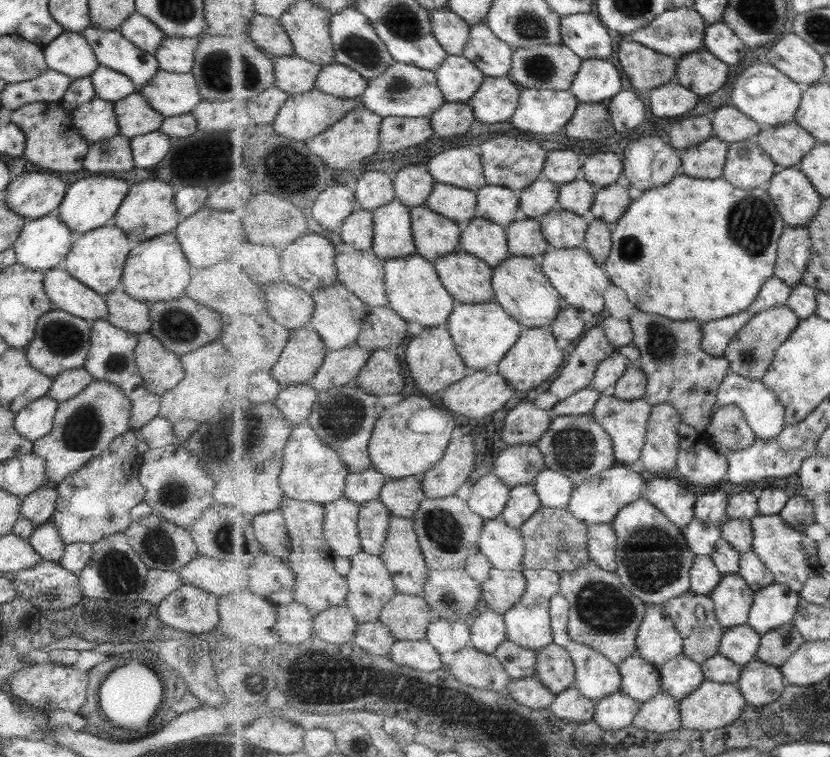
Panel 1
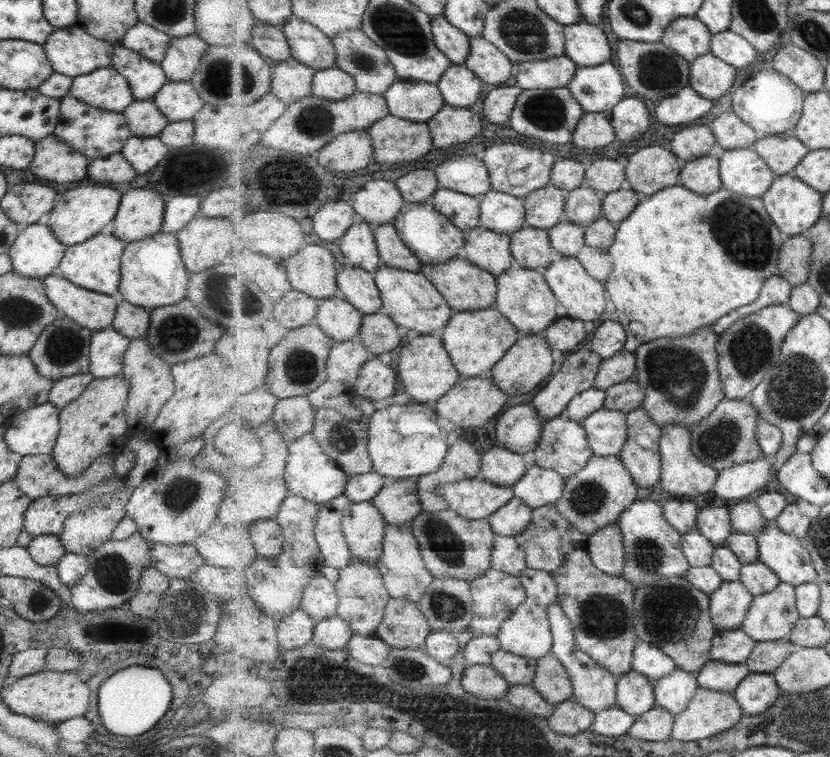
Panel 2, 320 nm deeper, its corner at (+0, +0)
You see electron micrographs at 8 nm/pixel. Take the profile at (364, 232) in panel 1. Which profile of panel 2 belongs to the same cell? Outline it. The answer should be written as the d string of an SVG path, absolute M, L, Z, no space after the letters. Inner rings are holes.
M358 219L339 239L338 245L346 258L346 263L364 268L367 272L378 271L382 256L376 243L373 224Z

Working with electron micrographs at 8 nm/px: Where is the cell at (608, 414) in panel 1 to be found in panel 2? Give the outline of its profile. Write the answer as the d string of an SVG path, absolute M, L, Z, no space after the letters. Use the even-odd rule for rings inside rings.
M603 408L581 422L595 455L620 456L628 441L627 415Z

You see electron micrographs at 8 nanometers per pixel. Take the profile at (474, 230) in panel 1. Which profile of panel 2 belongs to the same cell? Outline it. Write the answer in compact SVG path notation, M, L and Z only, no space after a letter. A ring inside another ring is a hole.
M479 226L467 232L464 257L479 268L487 269L496 276L510 270L514 263L512 237Z

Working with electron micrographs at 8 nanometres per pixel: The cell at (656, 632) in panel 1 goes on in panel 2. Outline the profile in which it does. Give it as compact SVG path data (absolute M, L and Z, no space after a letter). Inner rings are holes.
M639 640L634 650L633 670L657 682L677 668L678 664L663 649Z

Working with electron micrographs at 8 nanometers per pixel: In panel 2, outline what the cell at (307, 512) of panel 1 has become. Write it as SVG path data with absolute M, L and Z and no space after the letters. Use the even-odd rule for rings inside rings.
M319 572L306 586L302 609L318 623L338 614L339 601L336 583Z

